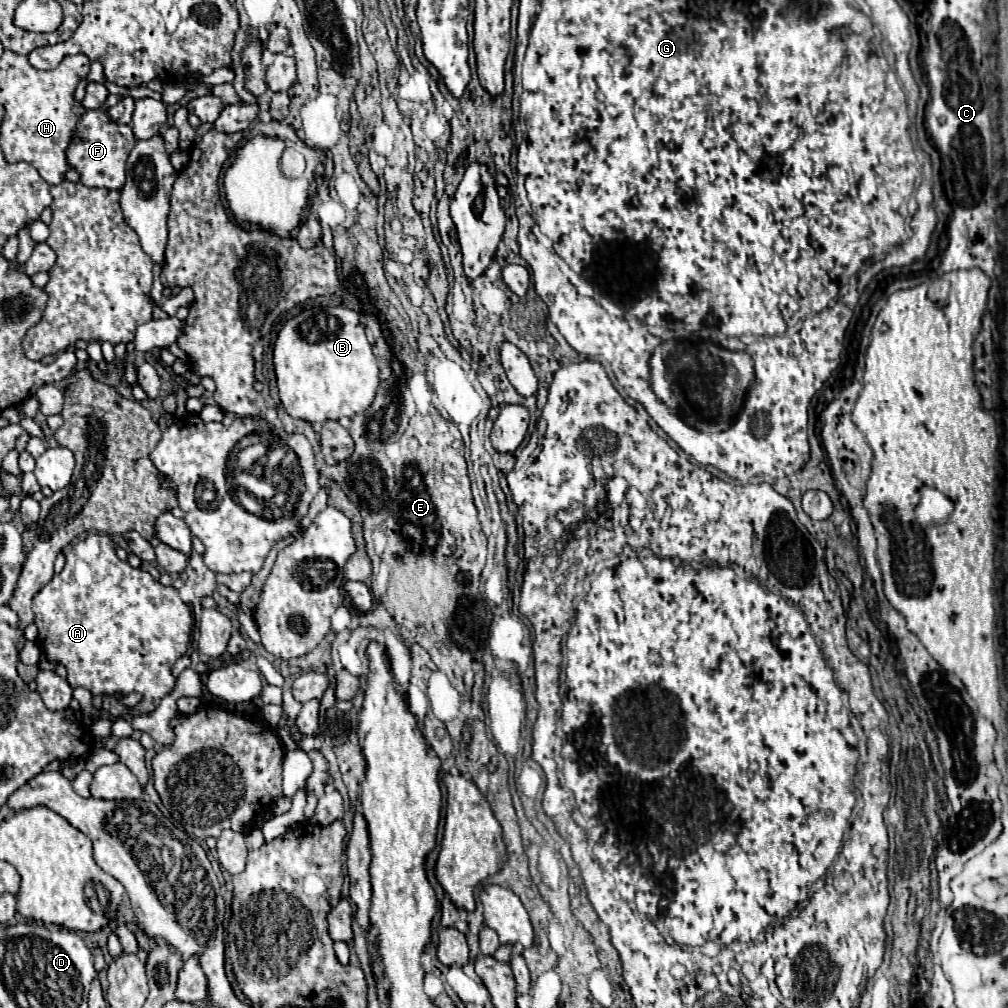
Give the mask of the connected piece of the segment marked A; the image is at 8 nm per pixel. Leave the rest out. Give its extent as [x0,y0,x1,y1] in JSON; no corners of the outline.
[32,533,192,713]

